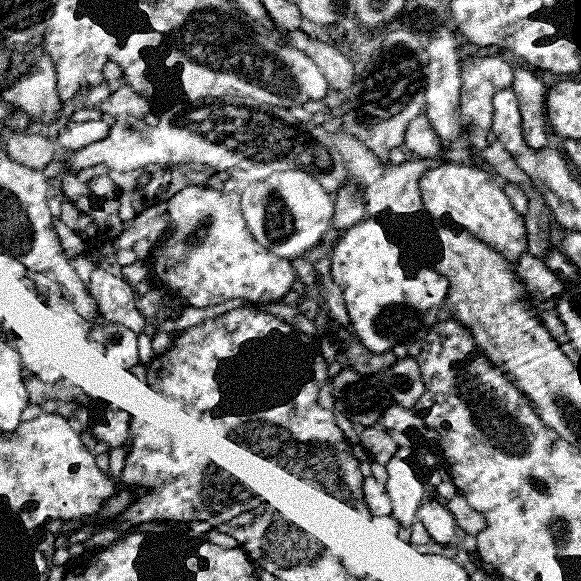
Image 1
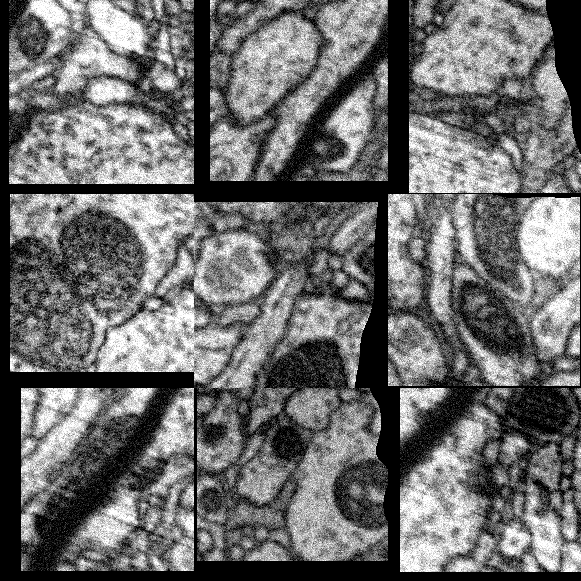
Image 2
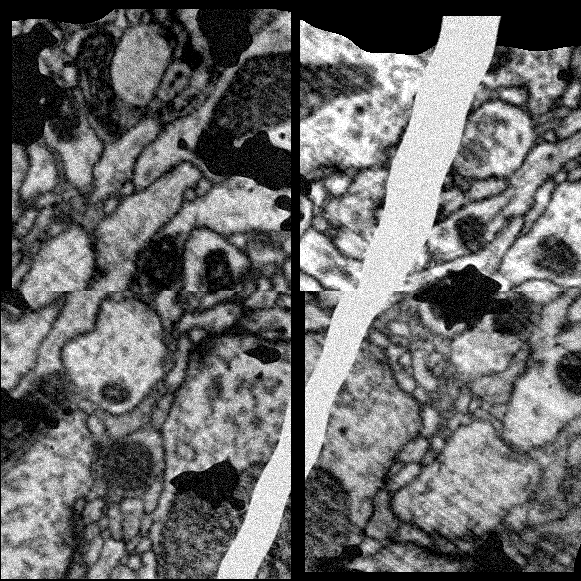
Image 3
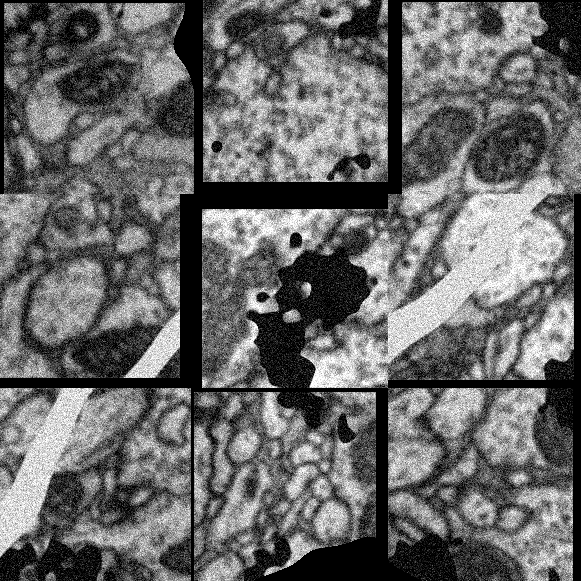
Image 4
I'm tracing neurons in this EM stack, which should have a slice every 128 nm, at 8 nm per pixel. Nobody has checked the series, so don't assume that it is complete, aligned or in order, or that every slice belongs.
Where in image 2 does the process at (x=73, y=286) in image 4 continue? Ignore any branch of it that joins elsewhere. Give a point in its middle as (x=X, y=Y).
(x=270, y=62)

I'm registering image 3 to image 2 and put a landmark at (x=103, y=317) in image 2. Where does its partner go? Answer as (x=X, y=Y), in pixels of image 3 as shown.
(x=310, y=566)

